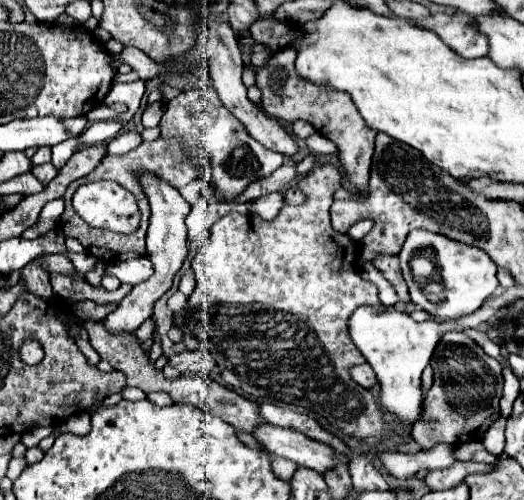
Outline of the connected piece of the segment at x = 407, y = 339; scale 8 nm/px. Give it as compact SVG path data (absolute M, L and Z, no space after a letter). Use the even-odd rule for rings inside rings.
M360 305L356 307L356 311L350 315L348 325L350 325L350 337L354 341L354 345L358 347L358 351L366 357L366 361L372 365L372 369L376 371L378 383L380 383L380 405L384 407L384 411L394 413L400 421L404 423L414 423L420 417L420 409L422 409L422 393L420 393L420 375L426 369L426 365L430 363L434 345L438 343L440 335L446 331L460 331L464 327L478 327L482 323L482 315L480 311L460 319L460 321L446 321L446 323L418 323L410 317L410 313L400 311L396 305L380 305L380 309L376 309L374 305Z

